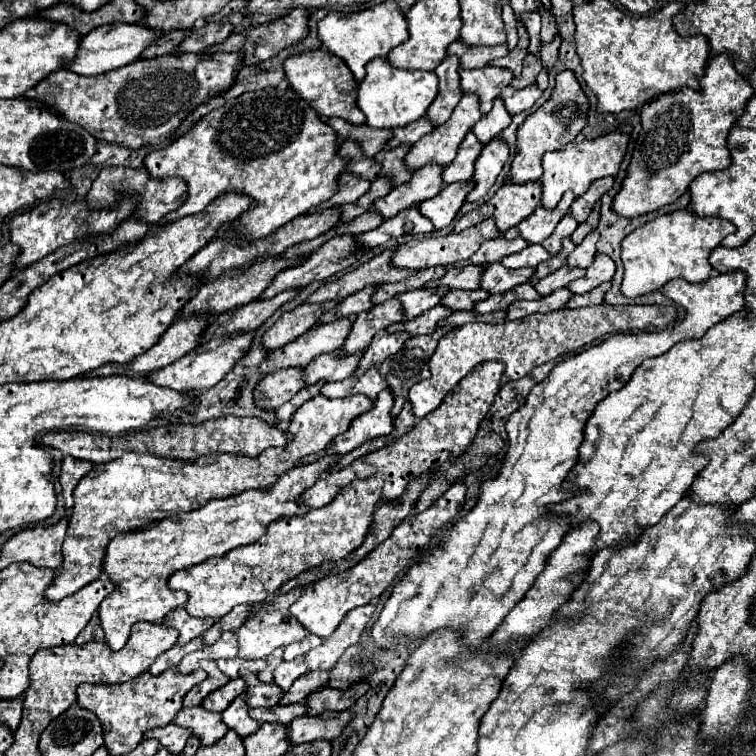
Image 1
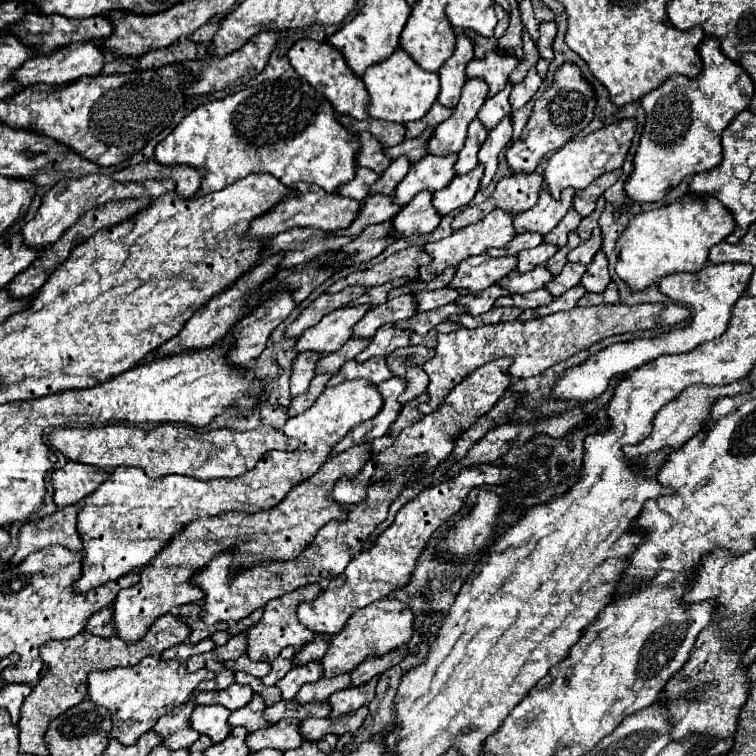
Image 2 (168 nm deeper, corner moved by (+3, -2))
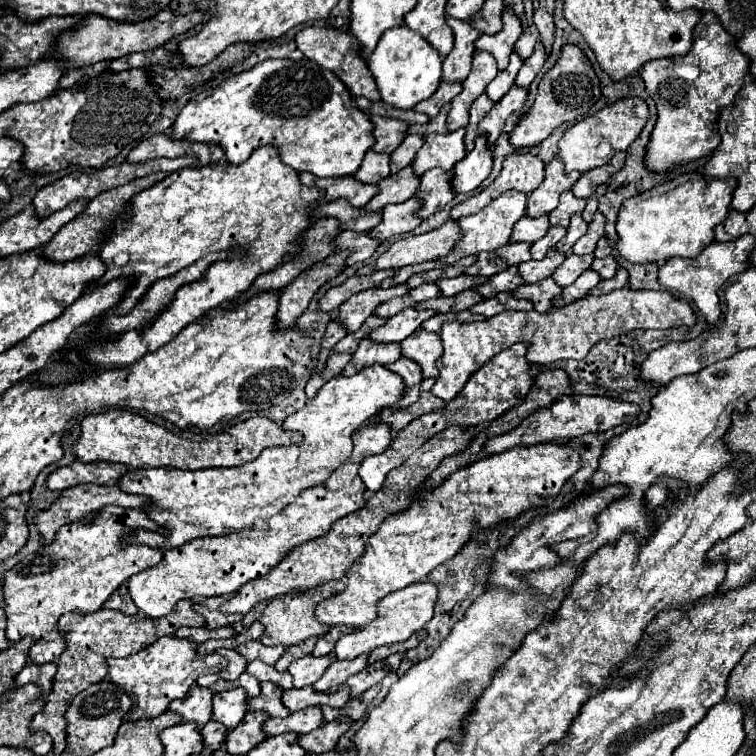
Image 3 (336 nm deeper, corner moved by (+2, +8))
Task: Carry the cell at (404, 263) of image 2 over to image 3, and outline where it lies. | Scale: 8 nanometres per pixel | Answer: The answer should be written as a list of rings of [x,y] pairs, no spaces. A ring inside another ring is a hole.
[[[447,219],[441,227],[423,233],[423,235],[411,235],[397,243],[393,243],[375,263],[375,271],[379,269],[399,269],[413,263],[425,263],[433,259],[445,257],[455,243],[463,237],[461,227],[457,221]]]

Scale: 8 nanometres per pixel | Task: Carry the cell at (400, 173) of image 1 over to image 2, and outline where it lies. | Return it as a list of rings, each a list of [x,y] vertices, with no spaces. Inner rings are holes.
[[[432,129],[428,131],[428,133],[422,133],[422,135],[418,135],[418,137],[414,137],[414,139],[404,139],[400,145],[396,145],[396,147],[386,147],[386,155],[390,157],[390,159],[396,159],[396,157],[400,157],[400,155],[404,155],[404,157],[408,157],[408,161],[414,165],[414,163],[418,163],[418,159],[422,159],[424,155],[426,155],[426,141],[430,139],[430,135],[432,135]]]

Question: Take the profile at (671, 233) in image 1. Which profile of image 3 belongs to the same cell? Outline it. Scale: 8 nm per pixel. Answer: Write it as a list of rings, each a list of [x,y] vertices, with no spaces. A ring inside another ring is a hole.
[[[669,179],[657,187],[631,197],[621,205],[617,219],[619,253],[631,263],[665,263],[671,257],[697,257],[715,241],[715,225],[725,221],[737,181],[725,179]]]

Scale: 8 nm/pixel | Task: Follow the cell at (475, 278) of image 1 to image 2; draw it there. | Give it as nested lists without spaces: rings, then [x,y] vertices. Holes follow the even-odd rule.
[[[486,253],[468,257],[456,267],[456,275],[448,287],[466,289],[466,291],[482,291],[502,279],[516,267],[516,257],[490,257]]]

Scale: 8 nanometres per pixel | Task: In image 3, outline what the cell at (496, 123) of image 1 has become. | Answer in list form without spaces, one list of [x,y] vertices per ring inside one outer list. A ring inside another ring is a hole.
[[[513,51],[507,69],[499,71],[497,77],[487,85],[487,95],[489,95],[491,101],[499,101],[511,89],[511,85],[515,83],[515,75],[517,75],[517,71],[519,71],[521,65],[523,65],[521,57],[517,55],[517,51]]]

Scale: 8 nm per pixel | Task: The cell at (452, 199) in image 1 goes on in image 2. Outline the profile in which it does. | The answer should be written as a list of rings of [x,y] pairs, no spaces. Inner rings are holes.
[[[476,167],[474,171],[466,173],[466,175],[456,175],[448,187],[436,191],[432,195],[432,205],[434,209],[444,217],[448,215],[450,211],[456,211],[460,207],[466,207],[476,191],[478,191],[478,185],[480,185],[480,179],[482,179],[482,167]]]

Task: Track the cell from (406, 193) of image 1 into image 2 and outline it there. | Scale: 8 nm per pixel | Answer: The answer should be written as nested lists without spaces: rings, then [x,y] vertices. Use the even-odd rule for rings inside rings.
[[[456,155],[422,157],[418,163],[410,167],[408,175],[398,183],[394,191],[394,203],[404,207],[414,199],[414,195],[418,195],[424,189],[432,193],[444,189],[454,177],[454,163],[456,163]]]

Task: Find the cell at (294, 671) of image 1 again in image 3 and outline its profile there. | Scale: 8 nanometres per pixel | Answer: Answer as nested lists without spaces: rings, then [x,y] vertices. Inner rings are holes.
[[[325,655],[325,657],[303,657],[297,659],[289,665],[289,673],[293,675],[293,685],[295,687],[307,687],[313,685],[321,679],[321,675],[325,673],[325,669],[333,663],[333,655]]]

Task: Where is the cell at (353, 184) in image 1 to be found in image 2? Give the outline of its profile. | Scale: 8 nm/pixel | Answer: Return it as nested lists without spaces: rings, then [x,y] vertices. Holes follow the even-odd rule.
[[[358,169],[356,171],[356,177],[348,183],[344,183],[340,189],[338,189],[338,195],[342,197],[350,197],[350,199],[356,199],[356,201],[362,201],[368,191],[370,191],[370,185],[378,179],[380,175],[370,171],[370,169]]]

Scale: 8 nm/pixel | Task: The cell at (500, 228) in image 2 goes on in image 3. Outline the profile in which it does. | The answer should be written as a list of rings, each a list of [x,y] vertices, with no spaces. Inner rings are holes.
[[[507,191],[505,195],[497,197],[495,201],[491,201],[485,209],[481,209],[477,215],[467,215],[467,217],[461,217],[459,219],[459,225],[461,225],[461,231],[463,231],[463,239],[453,247],[453,251],[443,257],[441,261],[447,263],[447,265],[453,265],[457,263],[461,257],[467,257],[467,255],[475,255],[479,251],[495,251],[503,245],[509,243],[511,239],[511,231],[513,231],[513,223],[517,219],[521,219],[521,215],[525,215],[525,209],[527,209],[527,195],[525,193],[519,193],[519,191]]]

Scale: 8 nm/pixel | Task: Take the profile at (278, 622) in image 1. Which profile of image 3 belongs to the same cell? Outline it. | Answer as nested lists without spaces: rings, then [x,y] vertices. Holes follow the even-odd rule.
[[[345,579],[325,583],[319,589],[313,589],[309,593],[303,593],[303,595],[297,595],[297,597],[285,595],[285,597],[277,597],[277,599],[269,601],[269,605],[265,607],[265,611],[261,615],[261,623],[265,625],[265,633],[261,637],[261,643],[263,645],[285,645],[285,647],[291,647],[291,645],[299,645],[301,641],[305,641],[311,635],[325,635],[331,627],[325,625],[325,623],[319,623],[315,619],[315,607],[317,607],[319,601],[323,601],[327,597],[333,597],[333,595],[337,595],[343,589],[345,589]]]

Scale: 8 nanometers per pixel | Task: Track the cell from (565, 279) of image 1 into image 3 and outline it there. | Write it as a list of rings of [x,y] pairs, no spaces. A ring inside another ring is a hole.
[[[569,253],[567,259],[557,267],[557,271],[553,273],[553,279],[559,287],[567,287],[571,285],[583,271],[591,269],[591,263],[593,263],[593,255],[575,255],[575,253]]]

